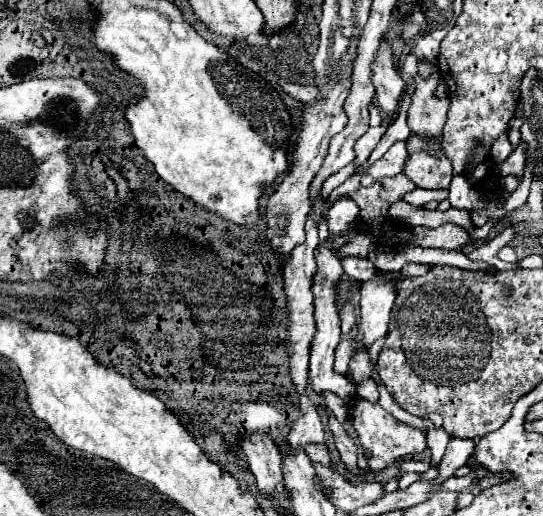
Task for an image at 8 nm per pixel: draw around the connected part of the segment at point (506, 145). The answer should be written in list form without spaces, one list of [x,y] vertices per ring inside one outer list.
[[[506,134],[499,136],[490,150],[490,160],[493,163],[501,163],[512,153],[512,145]]]

